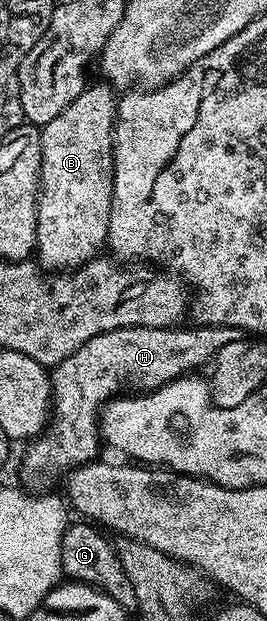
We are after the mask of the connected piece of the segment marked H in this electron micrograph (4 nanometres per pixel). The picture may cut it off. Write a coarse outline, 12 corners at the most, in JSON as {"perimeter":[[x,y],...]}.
{"perimeter":[[228,325],[122,327],[51,370],[29,490],[101,456],[100,411],[200,371]]}

